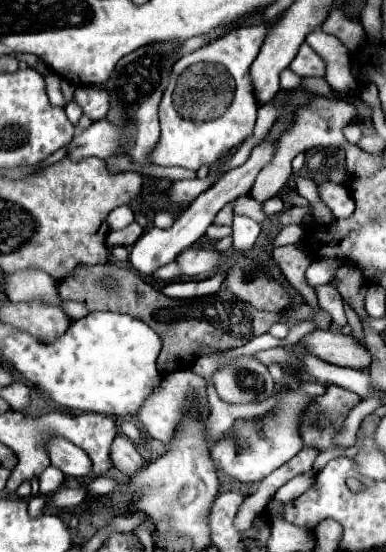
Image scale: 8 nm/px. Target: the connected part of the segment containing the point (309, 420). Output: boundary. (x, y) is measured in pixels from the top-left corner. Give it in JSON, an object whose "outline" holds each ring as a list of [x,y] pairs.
{"outline":[[[329,385],[327,393],[317,397],[301,421],[301,437],[307,447],[319,451],[333,449],[333,437],[341,431],[347,413],[359,403],[357,393]]]}

